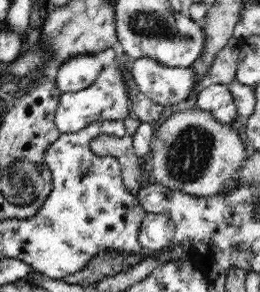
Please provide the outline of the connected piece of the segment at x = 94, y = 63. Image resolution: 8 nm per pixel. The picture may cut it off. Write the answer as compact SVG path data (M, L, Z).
M84 53L66 59L55 78L61 93L74 93L90 87L100 75L104 63L98 54Z

